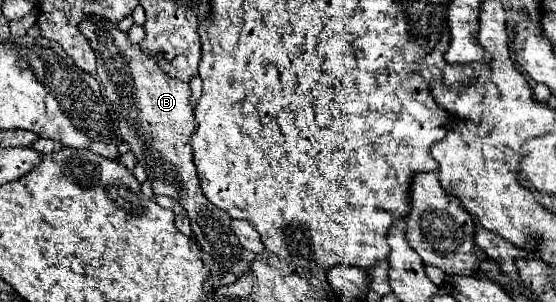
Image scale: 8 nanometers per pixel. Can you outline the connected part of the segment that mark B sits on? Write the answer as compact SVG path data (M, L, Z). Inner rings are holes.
M84 18L84 22L80 22L80 32L88 38L92 50L96 52L96 72L104 86L104 94L118 114L122 142L130 144L130 152L146 168L154 194L168 198L172 196L186 210L198 244L224 270L232 272L236 278L246 274L250 270L254 252L240 246L230 228L232 218L208 202L198 184L190 146L190 134L196 126L190 104L190 84L164 74L156 58L144 54L138 44L130 44L128 34L106 18Z

